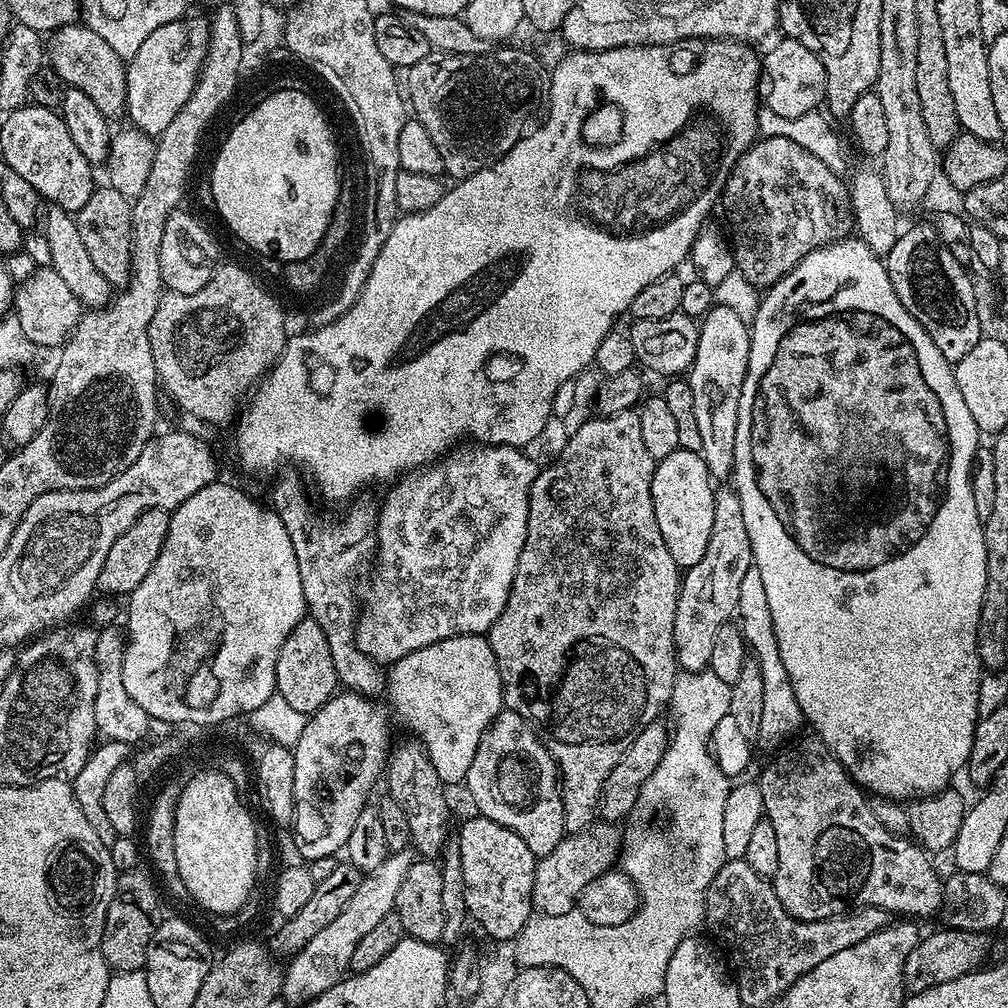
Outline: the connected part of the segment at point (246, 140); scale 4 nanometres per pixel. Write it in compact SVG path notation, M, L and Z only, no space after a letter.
M280 90L273 91L274 98L260 112L255 112L248 120L242 124L242 129L232 133L232 141L225 144L224 152L218 156L216 163L216 201L218 213L226 218L235 232L240 232L241 245L253 248L256 252L261 252L264 256L273 256L280 262L304 259L307 255L318 247L322 242L323 235L326 234L327 226L332 220L332 211L335 210L335 202L338 198L340 188L340 178L342 175L342 165L336 161L336 140L332 137L330 120L315 112L312 104L304 101L304 96L293 96L284 94Z

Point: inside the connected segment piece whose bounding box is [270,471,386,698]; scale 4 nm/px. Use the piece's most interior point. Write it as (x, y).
(328, 551)

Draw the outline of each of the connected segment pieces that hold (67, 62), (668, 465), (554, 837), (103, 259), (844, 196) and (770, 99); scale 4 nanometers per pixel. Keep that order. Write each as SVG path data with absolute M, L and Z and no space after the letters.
M77 22L63 24L46 40L47 63L69 88L77 88L89 95L98 105L98 110L109 118L123 117L126 112L126 62L106 42L106 38L94 34L87 24Z
M679 448L674 454L658 461L652 479L654 518L662 530L662 542L670 550L670 558L681 570L698 566L706 546L710 543L710 529L714 526L714 480L708 473L701 453Z
M502 710L494 717L470 766L466 787L479 815L514 830L538 858L550 854L564 840L564 811L556 762L528 721L518 713Z
M100 186L75 218L78 234L82 234L94 266L102 270L102 278L114 286L127 284L132 275L132 200L112 187Z
M765 136L757 139L746 149L740 161L736 163L736 168L730 174L722 197L724 216L728 219L729 226L732 227L732 232L730 231L730 243L732 253L736 255L736 271L742 274L742 278L746 278L746 282L750 282L757 290L767 290L781 280L783 276L790 274L790 270L794 270L794 266L798 266L798 262L803 256L819 248L825 248L828 244L834 244L837 240L845 239L853 231L854 217L852 215L850 188L845 181L843 184L840 179L841 177L837 172L830 170L830 166L826 166L826 162L822 162L822 158L814 158L814 154L810 154L810 150L798 146L798 142L790 142L790 138Z
M780 38L768 53L763 53L759 92L763 107L774 110L774 114L782 118L802 118L802 114L815 112L825 103L826 70L814 50L806 50L797 40Z

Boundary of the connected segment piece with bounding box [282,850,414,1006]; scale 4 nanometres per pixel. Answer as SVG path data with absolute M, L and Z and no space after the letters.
M408 850L391 853L386 862L382 862L382 866L378 866L361 879L354 898L346 902L346 910L342 910L342 914L338 914L338 918L334 918L330 926L318 930L318 934L314 934L314 938L306 942L304 949L287 961L283 999L288 999L292 1004L307 1006L314 998L318 998L318 994L330 990L330 986L349 975L350 958L354 958L354 949L358 946L358 941L372 927L378 926L378 922L382 922L386 914L394 911L398 889L402 886L406 870L410 870L413 859L413 853Z

